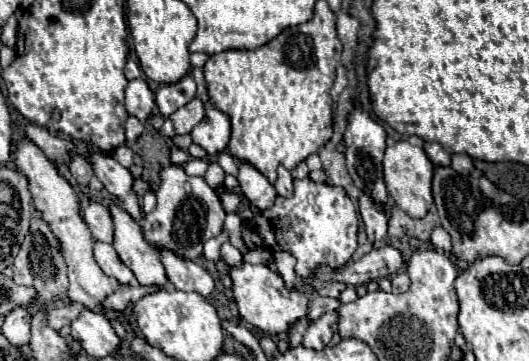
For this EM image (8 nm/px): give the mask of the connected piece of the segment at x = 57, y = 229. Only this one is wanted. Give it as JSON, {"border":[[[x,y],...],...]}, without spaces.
{"border":[[[22,140],[16,150],[16,164],[20,172],[28,178],[30,182],[30,192],[32,192],[32,206],[42,212],[42,218],[50,224],[52,232],[60,238],[62,244],[62,254],[66,256],[68,264],[68,296],[72,302],[82,302],[84,306],[98,310],[100,302],[118,288],[116,280],[110,280],[96,264],[94,254],[92,254],[92,234],[84,220],[78,214],[78,196],[72,190],[72,186],[58,174],[56,166],[44,156],[44,152],[30,140]]]}

